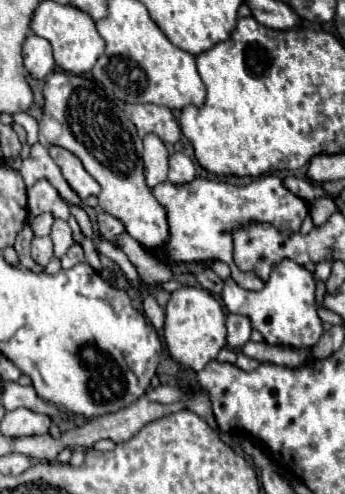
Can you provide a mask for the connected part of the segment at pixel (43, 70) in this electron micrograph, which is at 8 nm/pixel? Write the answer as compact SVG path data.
M31 32L23 44L23 62L25 62L27 72L33 78L39 78L39 80L47 78L55 68L51 44L47 44L47 40Z

